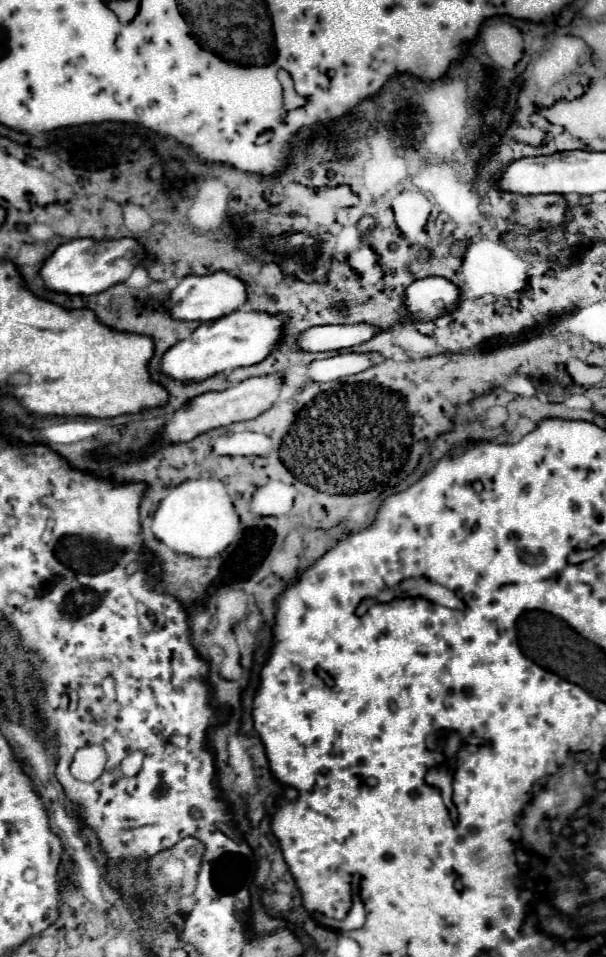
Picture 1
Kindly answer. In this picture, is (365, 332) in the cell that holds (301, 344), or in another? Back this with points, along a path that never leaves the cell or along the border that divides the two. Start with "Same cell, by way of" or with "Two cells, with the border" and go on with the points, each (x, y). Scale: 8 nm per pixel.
Same cell, by way of (333, 337)

